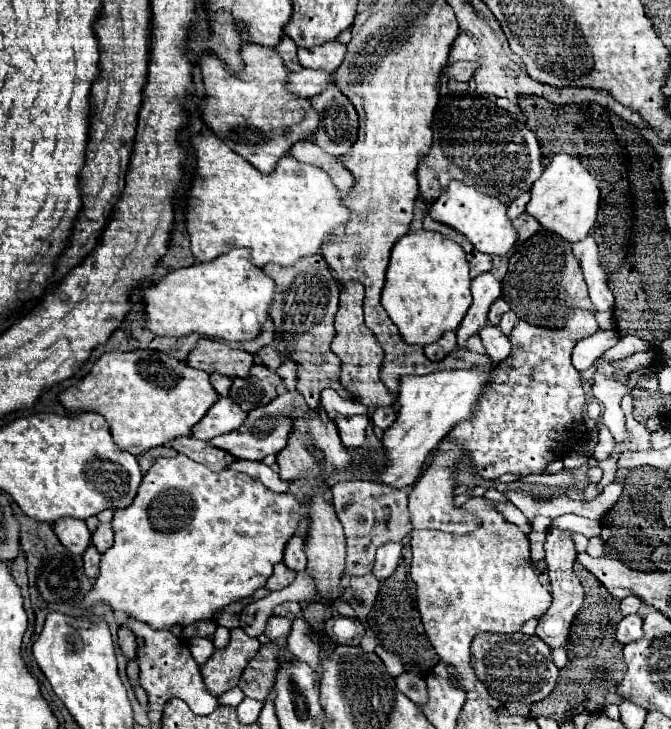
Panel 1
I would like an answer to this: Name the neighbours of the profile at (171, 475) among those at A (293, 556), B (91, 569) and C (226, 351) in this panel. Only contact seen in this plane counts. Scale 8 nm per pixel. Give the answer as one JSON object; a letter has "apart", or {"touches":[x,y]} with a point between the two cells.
{"A":{"touches":[285,545]},"B":{"touches":[99,568]},"C":"apart"}

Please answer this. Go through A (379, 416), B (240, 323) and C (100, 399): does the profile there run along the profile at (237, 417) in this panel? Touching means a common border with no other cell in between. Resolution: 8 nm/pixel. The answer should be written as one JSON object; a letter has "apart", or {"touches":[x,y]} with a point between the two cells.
{"A":"apart","B":"apart","C":{"touches":[203,416]}}

